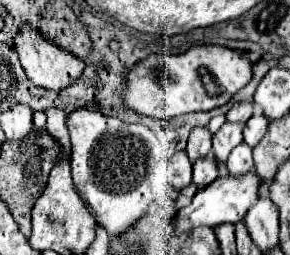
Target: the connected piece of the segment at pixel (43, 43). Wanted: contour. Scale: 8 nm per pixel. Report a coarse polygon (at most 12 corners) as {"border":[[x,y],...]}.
{"border":[[26,27],[16,53],[28,79],[62,91],[84,61]]}

